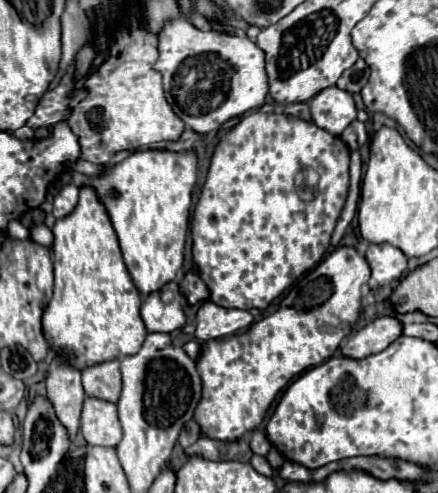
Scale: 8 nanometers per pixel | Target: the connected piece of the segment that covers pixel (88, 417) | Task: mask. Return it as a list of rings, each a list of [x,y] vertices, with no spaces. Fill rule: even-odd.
[[[86,397],[80,433],[88,445],[116,447],[118,441],[122,439],[122,427],[116,415],[116,405],[102,403],[102,399]]]

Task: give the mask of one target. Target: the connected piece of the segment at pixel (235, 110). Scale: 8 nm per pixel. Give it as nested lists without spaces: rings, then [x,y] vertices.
[[[168,19],[158,35],[158,61],[154,69],[162,73],[164,93],[172,111],[194,131],[208,133],[218,131],[222,123],[234,117],[242,117],[264,103],[268,93],[268,77],[264,71],[264,55],[256,43],[248,37],[228,35],[224,31],[200,31],[186,19]]]

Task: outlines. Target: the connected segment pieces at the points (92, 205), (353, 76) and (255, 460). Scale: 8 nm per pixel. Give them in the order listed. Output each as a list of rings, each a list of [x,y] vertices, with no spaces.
[[[80,189],[78,207],[66,219],[58,219],[52,231],[54,295],[42,313],[48,349],[78,371],[136,355],[146,337],[146,327],[140,319],[142,297],[128,275],[110,219],[94,191]]]
[[[358,59],[350,69],[346,69],[340,75],[336,85],[348,93],[360,93],[360,89],[366,85],[366,81],[368,81],[368,65],[364,59]]]
[[[254,455],[252,457],[252,467],[260,473],[260,475],[266,475],[266,477],[272,477],[272,467],[270,467],[270,463],[264,459],[264,457],[258,457],[258,455]]]

